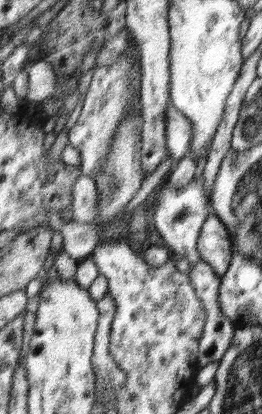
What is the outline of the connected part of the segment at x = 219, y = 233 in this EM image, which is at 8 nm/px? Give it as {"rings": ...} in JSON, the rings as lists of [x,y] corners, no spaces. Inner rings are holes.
{"rings":[[[211,213],[202,224],[197,239],[199,259],[210,265],[221,279],[230,265],[234,250],[233,236],[221,219]]]}

